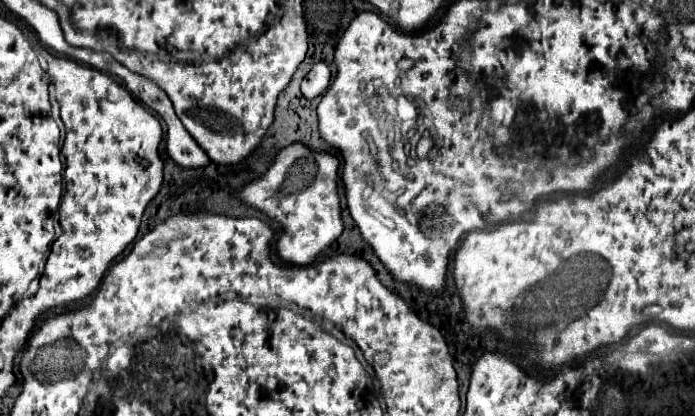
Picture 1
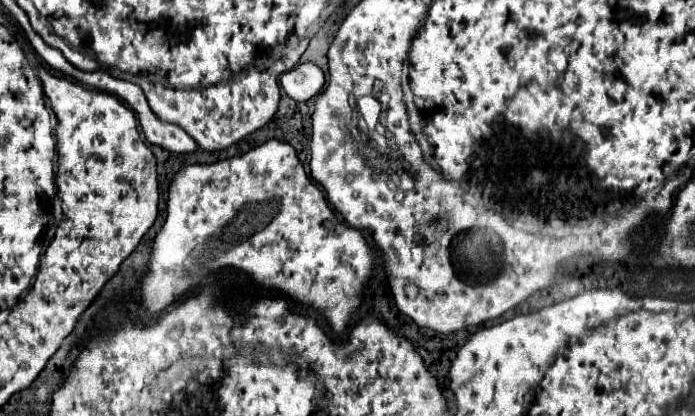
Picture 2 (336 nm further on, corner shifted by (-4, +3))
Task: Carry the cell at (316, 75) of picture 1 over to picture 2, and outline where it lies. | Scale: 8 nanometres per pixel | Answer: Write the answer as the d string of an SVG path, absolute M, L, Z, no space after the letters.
M302 63L280 77L282 89L296 101L312 99L324 85L324 71L316 63Z

